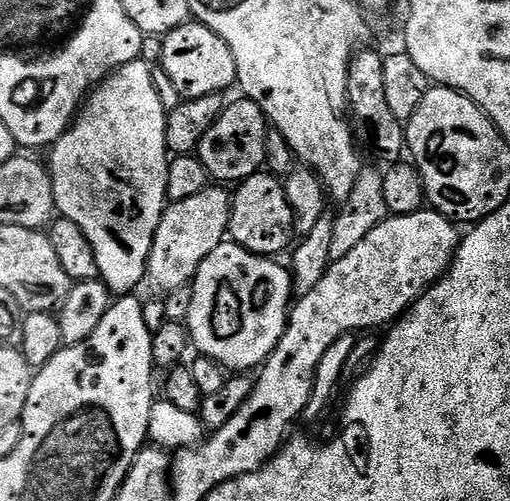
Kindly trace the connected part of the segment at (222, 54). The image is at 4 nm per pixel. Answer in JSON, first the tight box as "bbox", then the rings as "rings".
{"bbox":[161,21,236,99],"rings":[[[188,21],[162,36],[163,63],[161,70],[169,73],[169,81],[183,99],[196,99],[206,95],[227,93],[230,87],[236,86],[235,62],[233,53],[217,33],[213,33],[204,23]]]}

